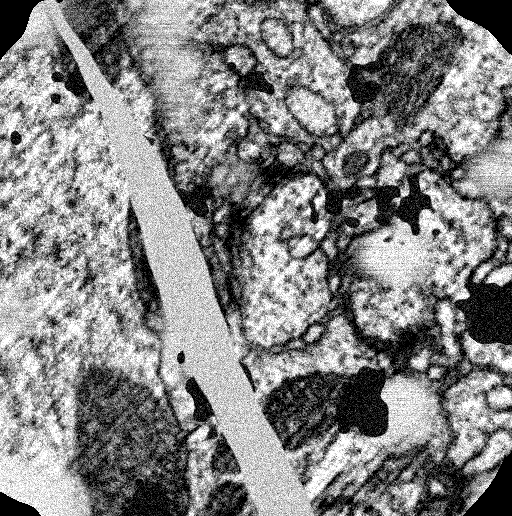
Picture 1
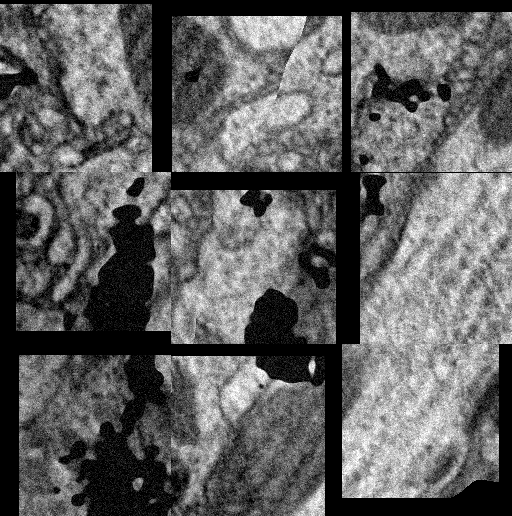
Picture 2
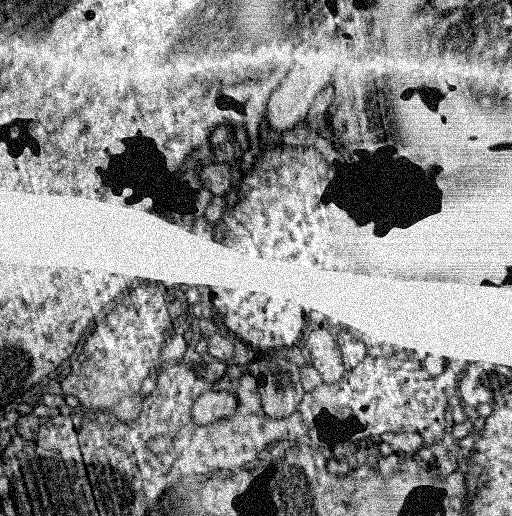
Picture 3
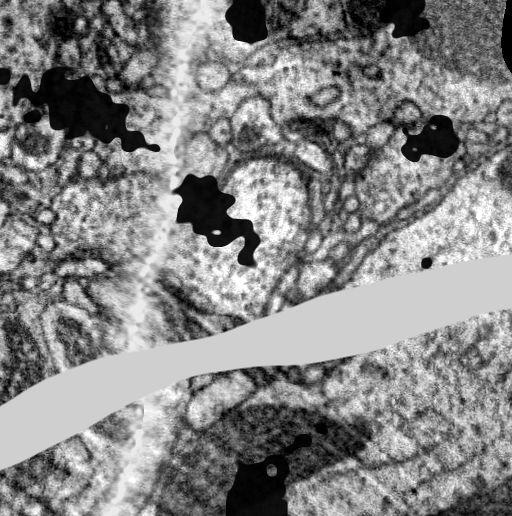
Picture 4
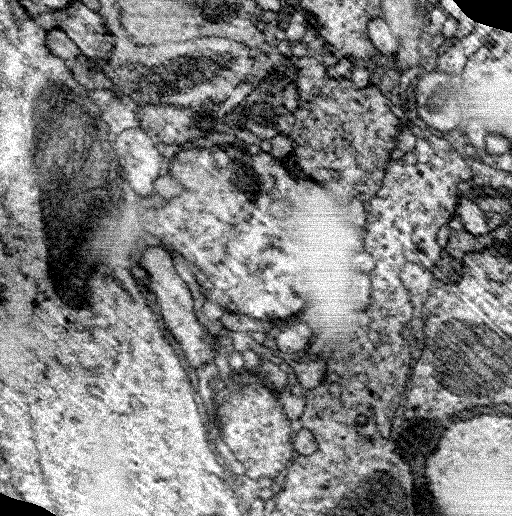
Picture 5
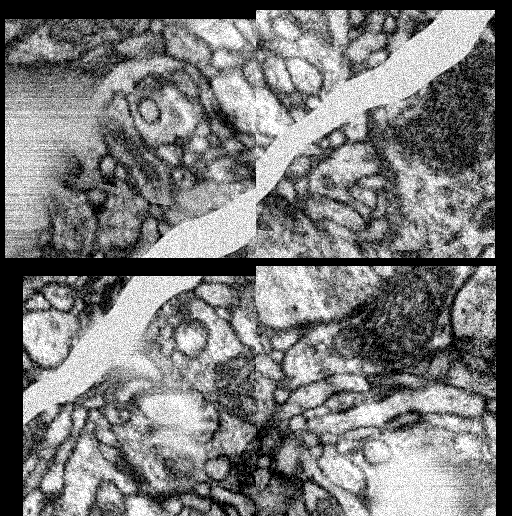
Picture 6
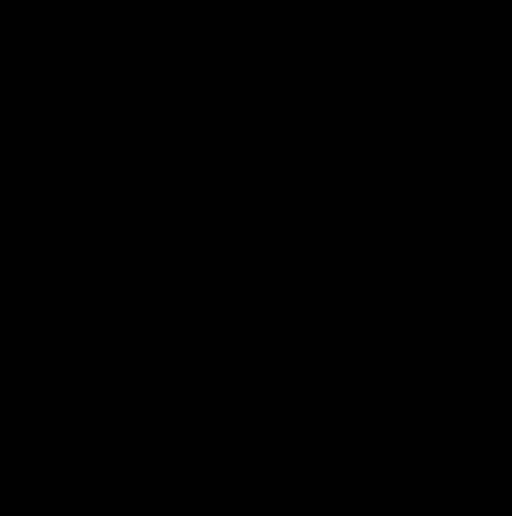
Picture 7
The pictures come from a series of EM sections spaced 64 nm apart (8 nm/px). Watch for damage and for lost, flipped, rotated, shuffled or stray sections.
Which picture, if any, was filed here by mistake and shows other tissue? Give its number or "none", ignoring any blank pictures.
6

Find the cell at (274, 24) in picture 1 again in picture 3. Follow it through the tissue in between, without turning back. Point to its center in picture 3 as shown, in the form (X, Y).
(158, 445)

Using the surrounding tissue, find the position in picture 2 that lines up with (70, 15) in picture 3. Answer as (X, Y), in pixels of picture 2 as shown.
(468, 392)

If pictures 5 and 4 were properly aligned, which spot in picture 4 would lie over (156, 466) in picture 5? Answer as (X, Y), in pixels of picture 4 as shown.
(483, 242)

